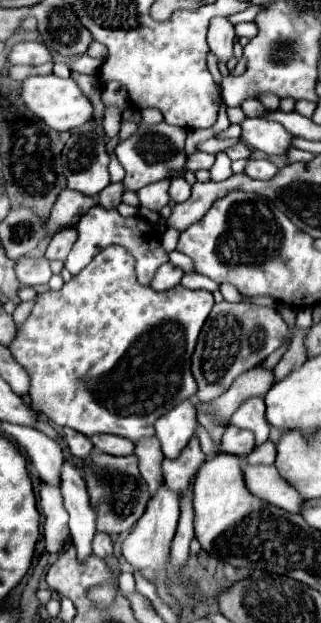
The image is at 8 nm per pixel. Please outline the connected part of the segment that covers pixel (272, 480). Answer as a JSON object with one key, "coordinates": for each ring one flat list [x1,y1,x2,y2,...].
{"coordinates":[[242,463,242,475,244,475,244,483,246,483,248,491,254,497,258,497,266,503,274,503,276,507,290,511,290,513,300,511,300,505,302,505,300,495,294,491,292,485,288,485,280,477,276,467]]}

